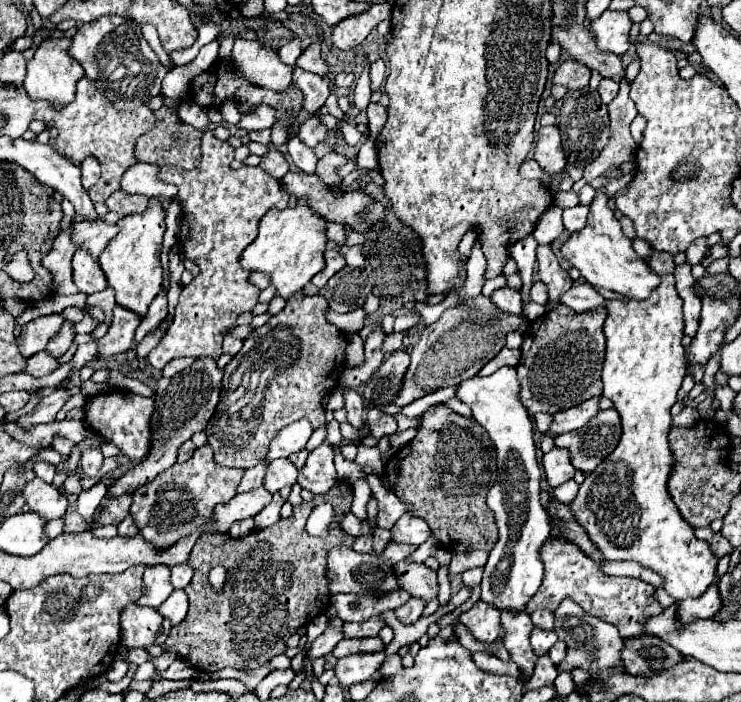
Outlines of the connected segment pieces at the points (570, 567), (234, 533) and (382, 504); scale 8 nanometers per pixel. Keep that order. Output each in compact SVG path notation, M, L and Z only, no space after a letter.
M551 535L541 553L541 561L545 565L545 579L539 587L539 591L533 595L533 599L527 605L527 613L533 613L537 609L549 609L555 611L563 599L573 599L583 607L585 613L599 617L607 623L613 623L619 629L621 637L641 637L643 633L643 617L653 617L655 613L663 613L663 607L655 599L655 587L631 579L631 577L611 577L601 571L601 567L591 561L577 545L571 545L565 539L559 539Z
M245 519L245 521L239 521L239 523L235 523L235 525L231 527L229 535L231 535L231 537L245 537L245 535L249 535L253 529L255 529L255 525L253 525L253 519Z
M369 474L367 482L378 502L377 525L391 530L397 520L409 511L409 508L400 501L391 489L383 486L377 475Z

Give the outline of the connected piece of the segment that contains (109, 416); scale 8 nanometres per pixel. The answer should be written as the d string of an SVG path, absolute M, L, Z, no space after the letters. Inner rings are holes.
M109 391L97 397L91 397L85 403L85 421L93 431L113 441L127 459L143 459L151 447L151 413L153 413L153 399L135 395L131 391Z

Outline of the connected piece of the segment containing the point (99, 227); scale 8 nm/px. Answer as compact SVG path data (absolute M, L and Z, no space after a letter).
M101 217L95 221L83 221L79 225L75 225L73 229L73 237L71 241L77 243L79 247L87 247L89 253L93 255L93 259L97 259L101 255L101 251L105 249L105 245L119 233L117 225L109 225L105 223Z

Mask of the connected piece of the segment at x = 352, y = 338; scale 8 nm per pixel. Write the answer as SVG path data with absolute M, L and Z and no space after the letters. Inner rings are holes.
M353 333L347 337L347 367L359 367L363 365L365 361L365 355L363 355L363 345L365 341L359 337L359 333Z

